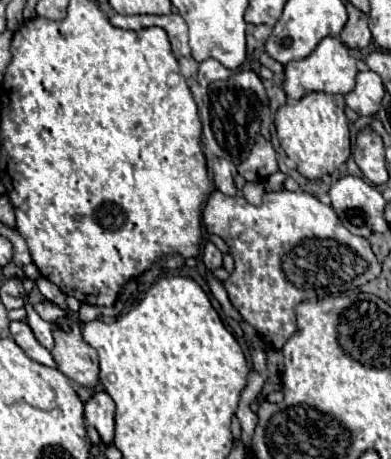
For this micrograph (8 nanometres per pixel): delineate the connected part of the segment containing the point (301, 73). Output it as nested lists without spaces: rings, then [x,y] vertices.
[[[325,37],[311,55],[307,55],[305,59],[299,61],[291,61],[285,65],[285,81],[283,81],[283,89],[287,93],[289,99],[299,101],[303,95],[311,93],[311,91],[323,91],[323,93],[349,93],[355,85],[355,75],[357,75],[359,67],[357,67],[357,59],[349,55],[349,49],[335,37]]]

